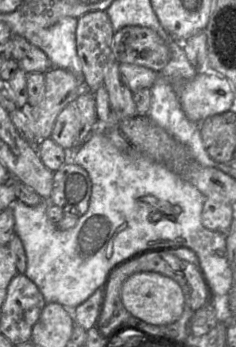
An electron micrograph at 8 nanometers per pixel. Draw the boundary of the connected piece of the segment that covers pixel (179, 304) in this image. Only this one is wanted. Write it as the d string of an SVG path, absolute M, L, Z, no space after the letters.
M138 272L123 284L122 301L135 317L152 325L167 325L177 321L184 311L185 298L181 286L174 279L158 272Z

